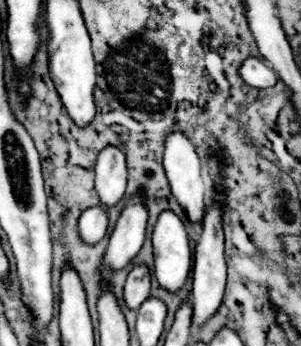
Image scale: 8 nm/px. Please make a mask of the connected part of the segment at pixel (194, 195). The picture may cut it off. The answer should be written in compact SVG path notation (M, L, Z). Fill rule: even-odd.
M172 131L166 137L166 145L164 145L164 171L170 183L170 189L174 193L174 197L178 199L180 207L184 209L184 213L188 215L188 219L192 223L202 221L204 211L206 211L206 187L204 187L204 177L202 177L202 161L196 153L196 145L180 131Z

